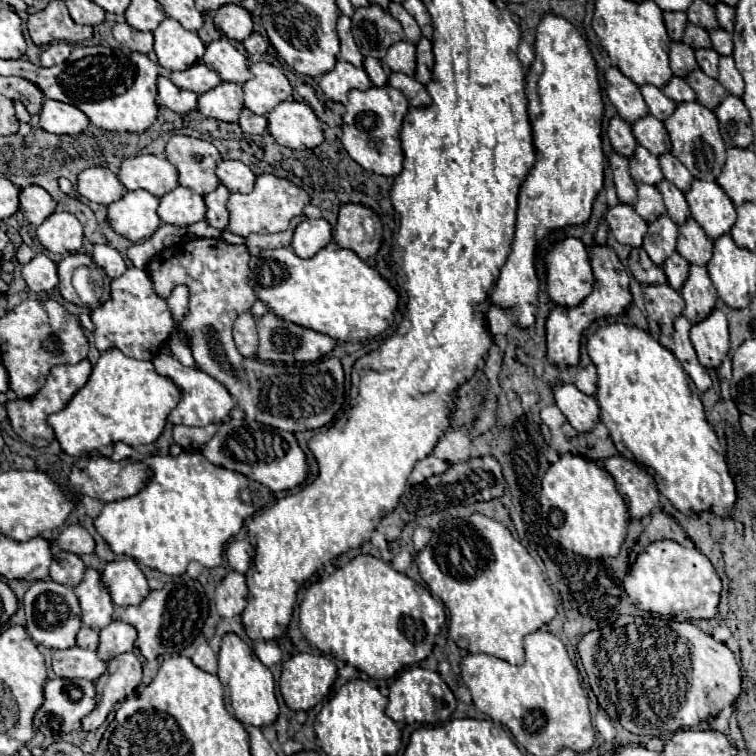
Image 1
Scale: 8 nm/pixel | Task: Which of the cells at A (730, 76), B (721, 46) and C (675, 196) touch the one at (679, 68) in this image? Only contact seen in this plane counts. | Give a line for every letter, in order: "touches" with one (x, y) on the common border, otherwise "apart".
A: apart
B: apart
C: apart

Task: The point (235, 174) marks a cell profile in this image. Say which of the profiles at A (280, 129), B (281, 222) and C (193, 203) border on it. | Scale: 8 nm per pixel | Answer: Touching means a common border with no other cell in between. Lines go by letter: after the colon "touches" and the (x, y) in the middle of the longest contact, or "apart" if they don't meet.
A: apart
B: touches (247, 192)
C: apart

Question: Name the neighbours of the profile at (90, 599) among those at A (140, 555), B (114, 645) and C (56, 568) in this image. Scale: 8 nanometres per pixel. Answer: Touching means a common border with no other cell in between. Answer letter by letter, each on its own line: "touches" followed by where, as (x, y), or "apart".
A: apart
B: touches (106, 626)
C: touches (82, 578)

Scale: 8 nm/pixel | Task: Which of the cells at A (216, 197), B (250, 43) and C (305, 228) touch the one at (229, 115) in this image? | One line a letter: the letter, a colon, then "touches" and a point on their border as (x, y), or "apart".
A: apart
B: apart
C: apart

